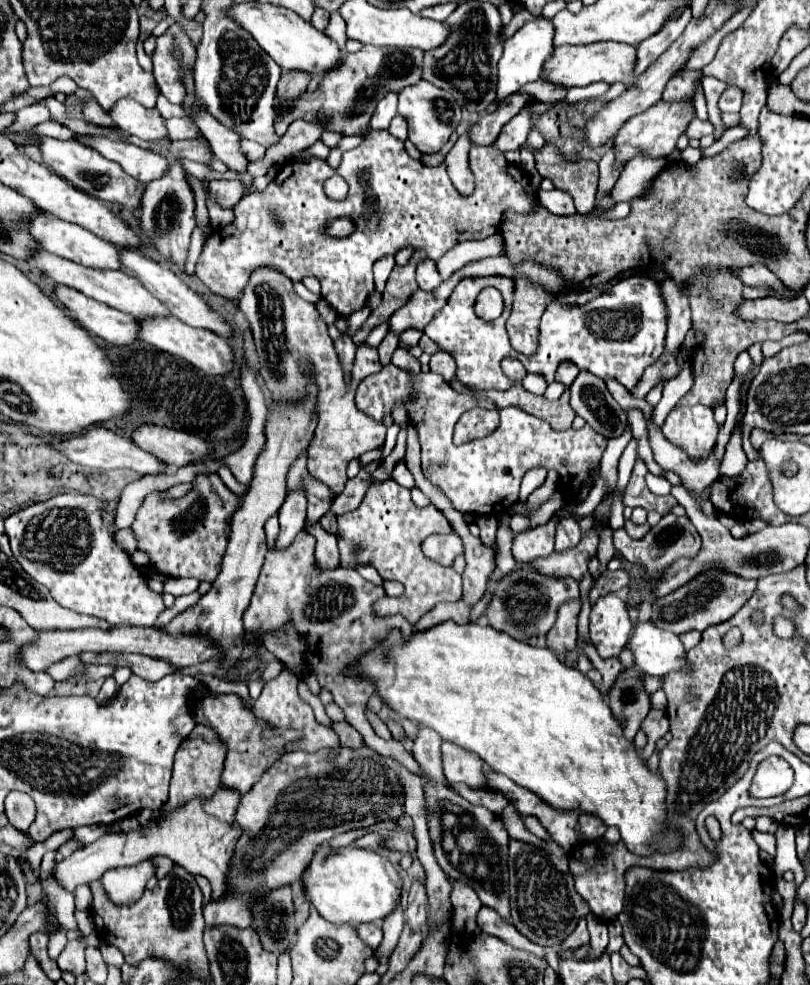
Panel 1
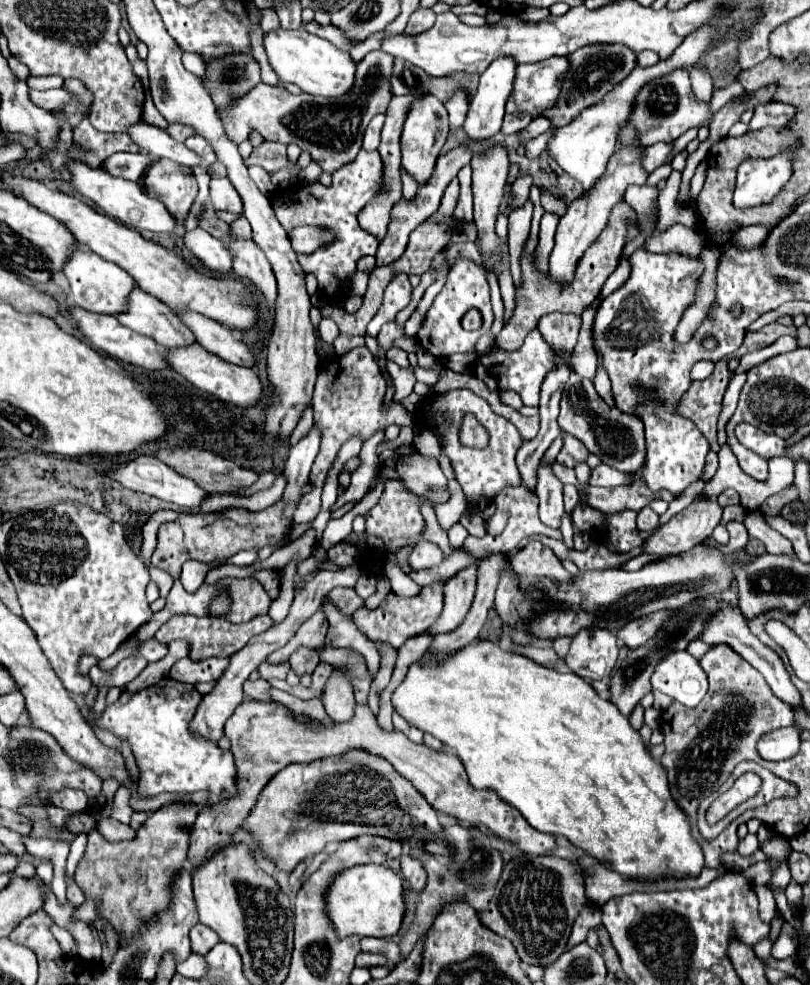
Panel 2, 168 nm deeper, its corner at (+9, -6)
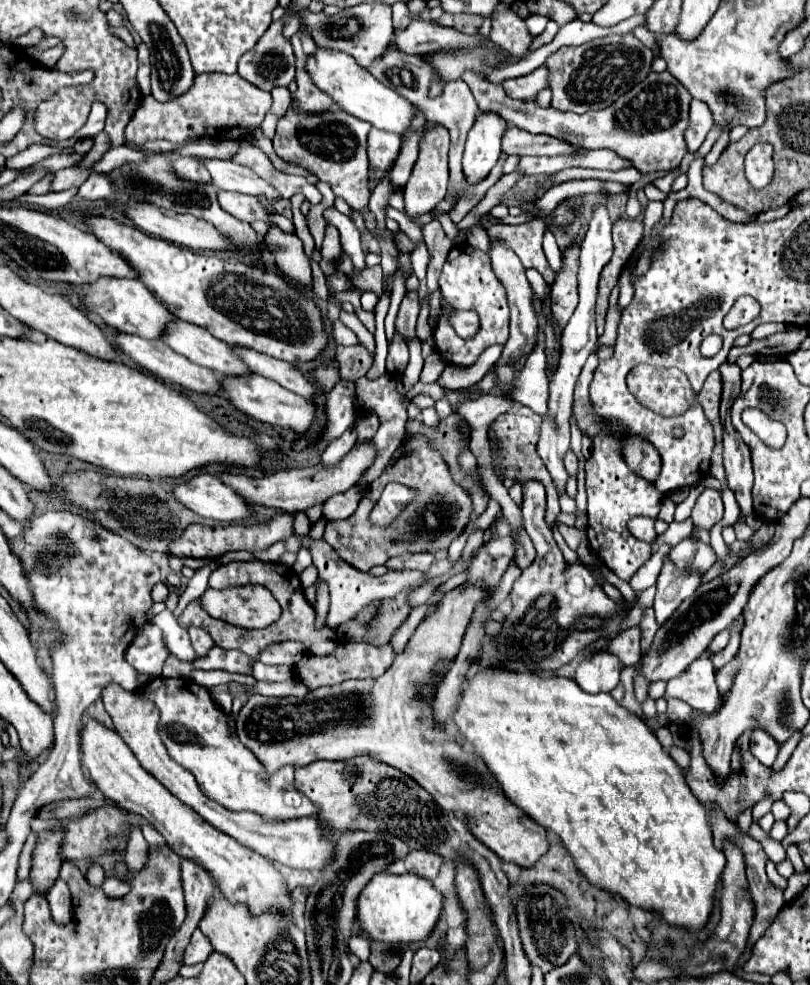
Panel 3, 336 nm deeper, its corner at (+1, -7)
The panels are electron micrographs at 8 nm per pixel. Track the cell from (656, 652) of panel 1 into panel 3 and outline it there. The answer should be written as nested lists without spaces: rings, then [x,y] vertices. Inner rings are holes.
[[[707,656],[691,662],[685,672],[667,682],[667,696],[681,698],[695,710],[713,712],[719,704],[719,690],[715,684],[715,668]]]

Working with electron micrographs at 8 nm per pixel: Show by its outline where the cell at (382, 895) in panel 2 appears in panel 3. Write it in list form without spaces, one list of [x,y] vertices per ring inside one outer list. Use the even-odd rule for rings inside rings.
[[[377,872],[373,880],[367,882],[357,900],[357,930],[375,942],[385,944],[409,944],[425,940],[441,912],[443,896],[433,888],[433,884],[415,874],[391,874]]]

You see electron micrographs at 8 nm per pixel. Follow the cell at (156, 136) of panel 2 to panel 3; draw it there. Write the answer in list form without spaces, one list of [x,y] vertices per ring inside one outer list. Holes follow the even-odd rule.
[[[197,158],[211,174],[213,184],[221,190],[235,190],[241,194],[259,196],[265,194],[269,200],[279,198],[279,194],[273,190],[271,184],[255,176],[249,168],[229,162],[229,160],[217,160],[217,158]]]

